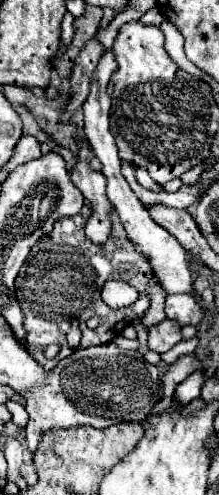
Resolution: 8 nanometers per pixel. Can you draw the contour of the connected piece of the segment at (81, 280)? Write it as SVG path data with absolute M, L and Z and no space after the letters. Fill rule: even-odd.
M86 203L78 215L58 219L52 233L40 239L36 247L32 247L28 259L24 261L24 267L16 277L16 297L26 317L24 327L28 331L28 351L46 371L50 371L60 359L72 355L76 349L110 343L116 335L122 333L126 325L130 325L132 319L144 315L150 305L150 299L146 295L146 283L152 277L150 263L144 259L144 255L140 255L140 251L132 247L132 241L128 239L120 219L116 219L116 211L112 211L112 235L108 237L108 243L92 243L84 235L84 223L88 221L90 213L92 209ZM110 279L126 281L136 287L140 293L138 301L118 311L110 309L100 299L100 291ZM92 317L100 317L100 325L96 329L86 327L86 321ZM74 319L80 321L82 339L76 349L70 349L66 343L66 333ZM50 343L62 345L62 351L56 359L44 357L44 349Z

